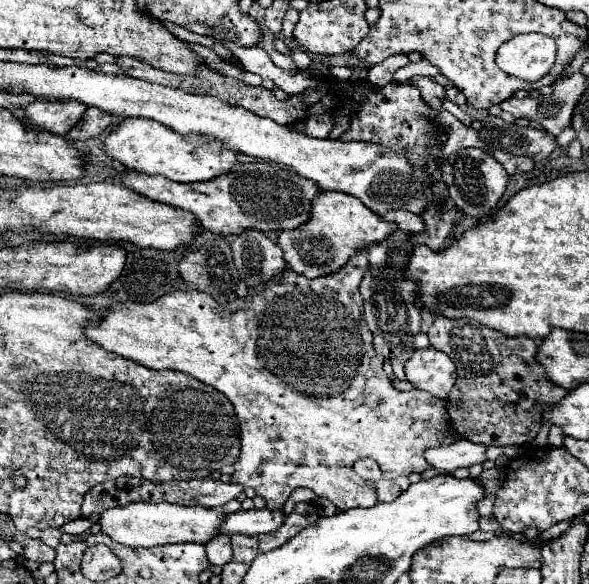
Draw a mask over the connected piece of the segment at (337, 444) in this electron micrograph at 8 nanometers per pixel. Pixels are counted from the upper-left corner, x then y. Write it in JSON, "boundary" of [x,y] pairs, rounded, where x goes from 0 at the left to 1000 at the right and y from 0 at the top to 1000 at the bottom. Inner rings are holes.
{"boundary":[[[615,425],[611,432],[604,432],[604,438],[598,438],[598,445],[591,445],[591,452],[584,452],[584,459],[577,459],[577,466],[567,466],[564,473],[543,473],[533,479],[523,479],[520,473],[509,473],[503,466],[496,466],[492,459],[486,459],[475,476],[469,479],[455,479],[448,486],[441,486],[433,493],[421,493],[418,510],[399,510],[387,521],[370,521],[360,507],[340,500],[340,497],[299,497],[289,503],[278,503],[275,510],[241,521],[241,517],[197,517],[194,524],[187,524],[166,548],[156,548],[149,555],[143,555],[143,568],[146,575],[163,586],[166,592],[180,596],[183,603],[194,603],[207,613],[228,616],[248,630],[258,634],[306,634],[360,664],[367,664],[370,671],[377,671],[397,695],[401,702],[401,716],[404,716],[404,729],[407,729],[407,784],[397,795],[397,812],[394,812],[394,825],[407,829],[414,836],[428,836],[438,849],[445,849],[452,856],[452,870],[455,873],[475,873],[479,863],[489,856],[492,842],[506,832],[526,836],[533,839],[540,849],[557,853],[570,870],[577,873],[594,873],[604,866],[615,870],[628,870],[638,863],[638,832],[632,822],[615,822],[611,815],[604,815],[598,808],[598,795],[608,784],[628,781],[642,791],[645,805],[652,808],[655,818],[672,818],[672,815],[693,815],[699,808],[720,808],[727,798],[727,791],[720,788],[720,771],[723,767],[737,767],[737,764],[750,764],[750,760],[767,760],[774,757],[781,747],[774,747],[764,729],[761,729],[761,705],[754,699],[754,688],[747,682],[730,678],[720,668],[696,668],[696,671],[676,671],[672,664],[666,664],[655,637],[652,637],[652,613],[645,613],[645,606],[635,603],[632,596],[632,568],[621,558],[618,548],[618,531],[615,531],[615,507],[611,507],[611,483],[618,476],[625,462],[625,425]]]}

